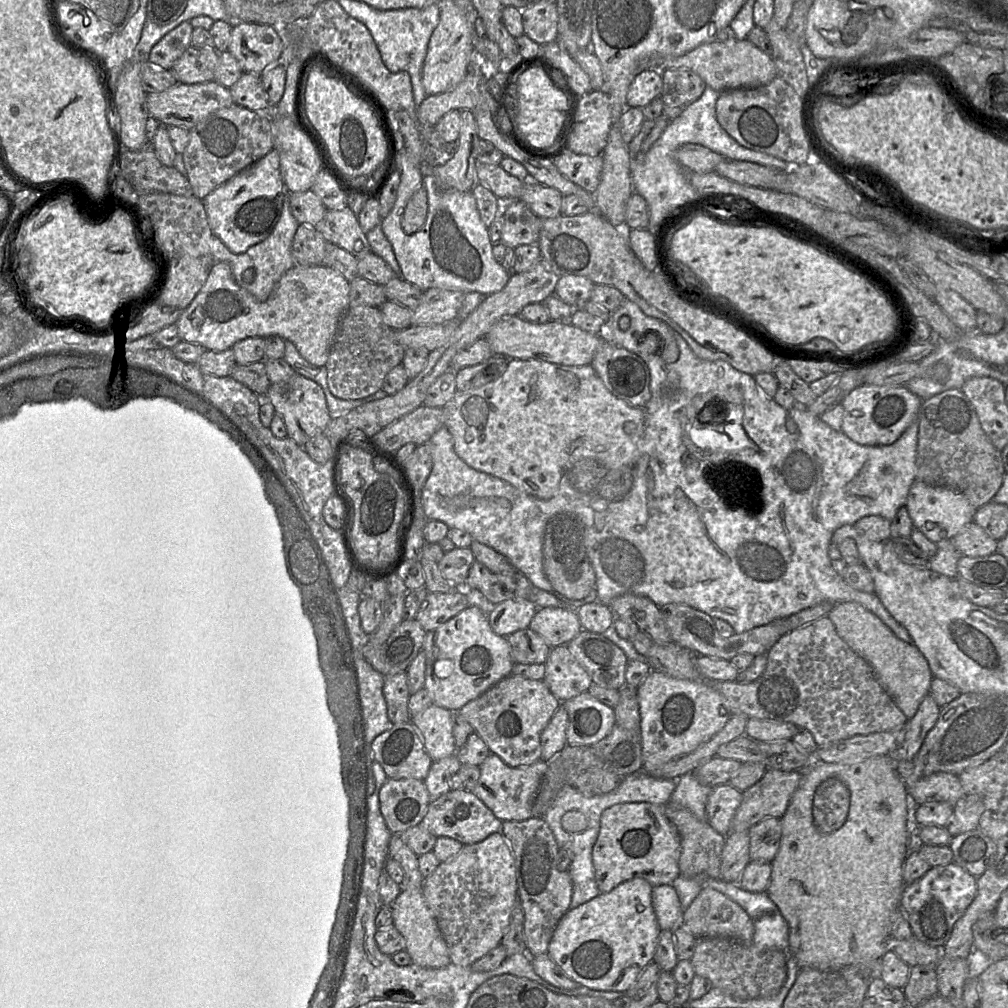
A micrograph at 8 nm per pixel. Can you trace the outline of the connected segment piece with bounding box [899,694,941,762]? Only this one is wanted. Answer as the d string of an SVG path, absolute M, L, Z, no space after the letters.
M930 694L924 697L916 714L905 724L905 737L900 757L913 762L926 735L936 724L940 709Z

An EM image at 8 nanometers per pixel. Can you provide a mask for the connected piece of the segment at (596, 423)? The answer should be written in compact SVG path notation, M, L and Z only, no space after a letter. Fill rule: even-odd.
M509 359L507 369L498 379L469 391L456 390L454 397L442 409L444 426L453 437L454 450L468 466L505 480L529 495L540 499L556 496L602 498L612 502L623 499L632 487L633 472L639 458L639 441L645 429L645 411L614 396L590 365L566 366L535 359Z

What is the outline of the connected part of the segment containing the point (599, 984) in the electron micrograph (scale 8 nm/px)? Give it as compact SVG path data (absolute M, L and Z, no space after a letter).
M642 878L625 881L608 893L569 909L559 921L548 954L561 970L581 986L602 991L627 992L653 961L661 928L652 905L653 886Z

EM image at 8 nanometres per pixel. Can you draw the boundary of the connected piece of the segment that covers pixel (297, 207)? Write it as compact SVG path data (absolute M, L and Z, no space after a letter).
M311 189L291 193L289 204L293 216L300 224L306 224L314 228L327 212L327 208L321 199Z

